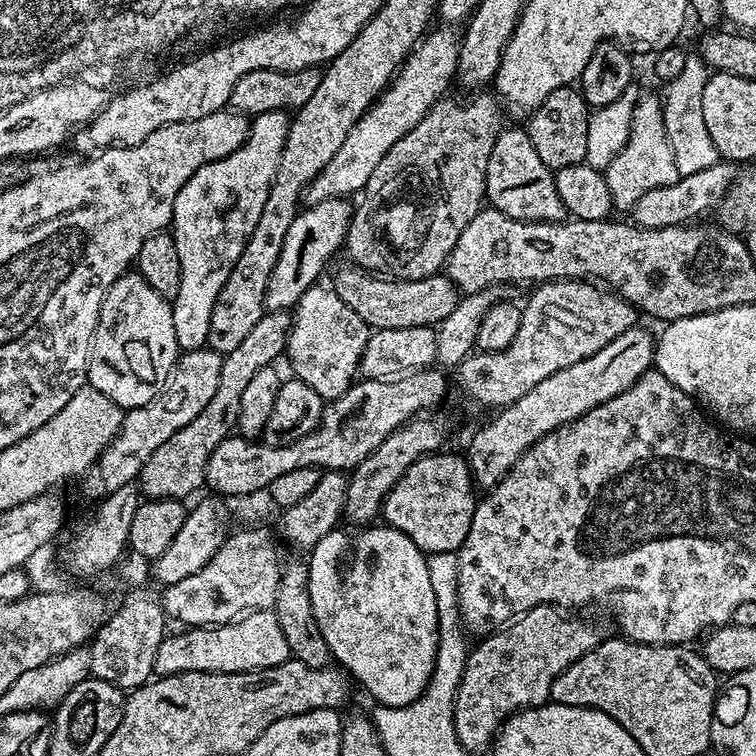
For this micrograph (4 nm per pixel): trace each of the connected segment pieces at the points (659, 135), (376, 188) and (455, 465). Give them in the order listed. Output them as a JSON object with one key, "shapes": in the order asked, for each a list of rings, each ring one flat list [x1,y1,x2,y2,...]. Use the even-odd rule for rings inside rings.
{"shapes":[[[641,95,633,107,626,144,604,172,606,182,610,186,613,209,630,210,650,190,658,190,660,186,670,186,678,182,682,175,682,167,680,168,679,162,676,161,676,151,677,145,672,144,670,134,666,134,661,97]],[[484,90,467,98,469,100,443,98,437,101,409,133,390,147,375,167,348,227,347,259,357,268,393,280,406,280,434,276,447,265,454,242,458,242,458,234,470,226,481,210,486,196,484,167,490,162,490,150,494,150,494,142,506,124,500,113,501,101,491,91]],[[448,450,433,452,431,456,421,456,406,470,404,477,390,490,384,500,382,520,389,528,396,528,414,546,418,546,425,554,433,552,456,552,462,546,466,534,470,530,470,522,474,518,474,510,478,503,477,489,474,487,472,469,468,467,463,455,451,456]]]}

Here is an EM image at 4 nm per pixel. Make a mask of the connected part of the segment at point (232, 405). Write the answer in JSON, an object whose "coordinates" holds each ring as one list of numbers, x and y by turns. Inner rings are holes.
{"coordinates":[[287,311,269,312,246,334,235,350,223,353,222,374,218,374,218,390,214,390,214,398,206,402,206,410,194,418,178,434,174,434,167,442,162,442,146,466,142,466,138,477,138,487,149,500,178,500,183,501,184,496,196,492,205,487,204,475,210,454,220,443,233,435,239,422,239,399,245,387,249,385,250,378,257,374,258,370,268,365,275,365,276,359,283,357,288,342,288,330,292,327,292,318]]}

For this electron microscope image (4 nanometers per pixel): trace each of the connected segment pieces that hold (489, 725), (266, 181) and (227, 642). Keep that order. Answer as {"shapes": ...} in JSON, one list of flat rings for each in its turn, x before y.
{"shapes":[[[539,604,523,616,517,616,511,624,504,625,491,636,483,637,477,643,480,645,477,648,475,645,469,651,466,670,462,674,454,702,454,730,458,734,458,742,462,742,468,753,487,753,509,716,524,708,538,708,541,704,549,703,554,678,558,678,558,674,562,674,562,670,566,670,574,662,578,662,582,654,600,645,602,633,599,626,580,616,583,615,573,614,569,609,558,608,554,604]],[[287,111,267,112,255,117,251,121,244,145,234,150,234,154,218,158,199,168,184,183,182,190,178,190,178,198,174,198,170,233,178,250,181,267,181,285,178,286,176,298,171,301,177,349,192,352,207,345,210,313,214,310,214,302,218,302,218,294,222,294,222,286,226,286,226,278,230,278,230,270,234,270,234,262,238,262,250,234,254,234,254,226,258,226,262,206,266,206,266,198,270,194,270,186,282,158,289,123,290,116]],[[250,611,239,619,229,621,228,624,219,624,216,627,189,627,184,632,165,635,158,646,155,671,161,677,178,675,184,671,206,672,250,672,262,671,264,668,276,667,290,659,286,646,286,637,282,635,282,626,278,626,275,611]]]}

